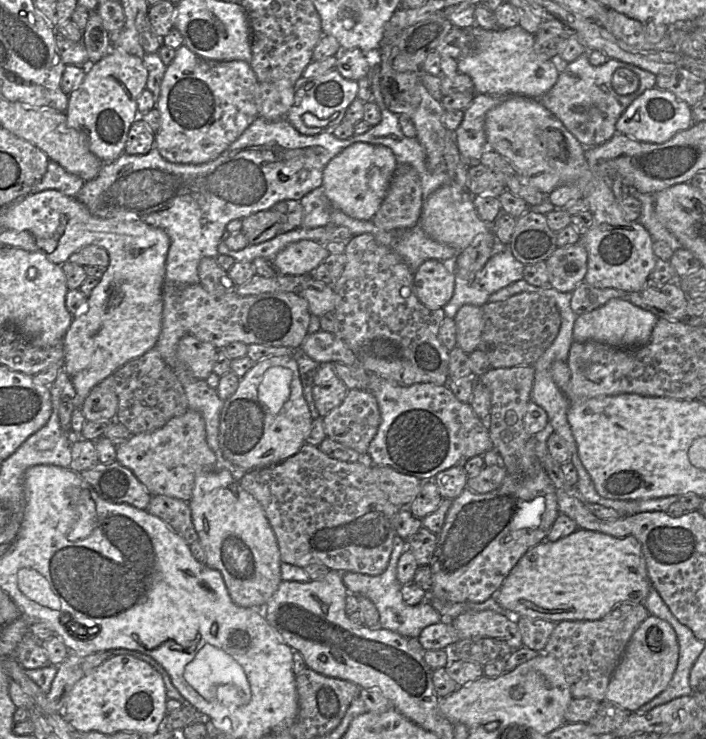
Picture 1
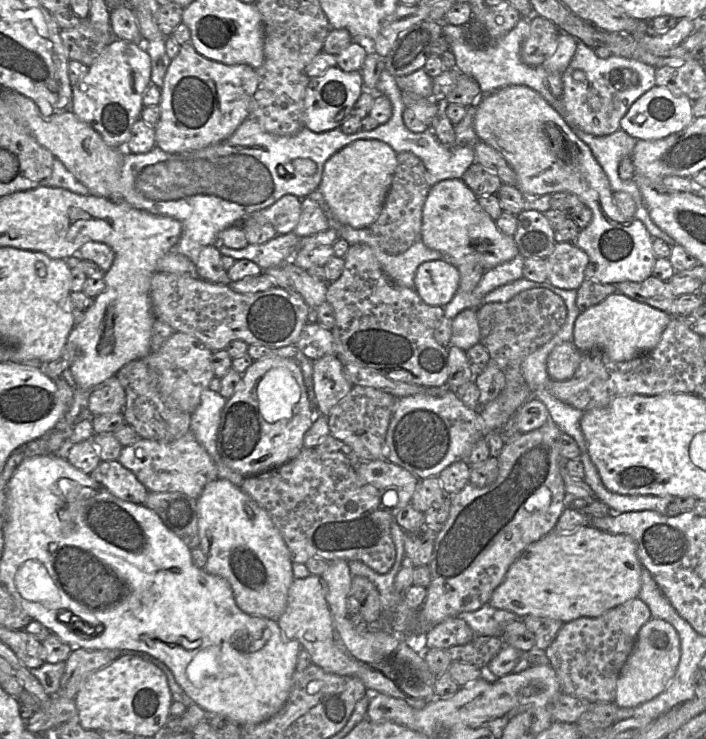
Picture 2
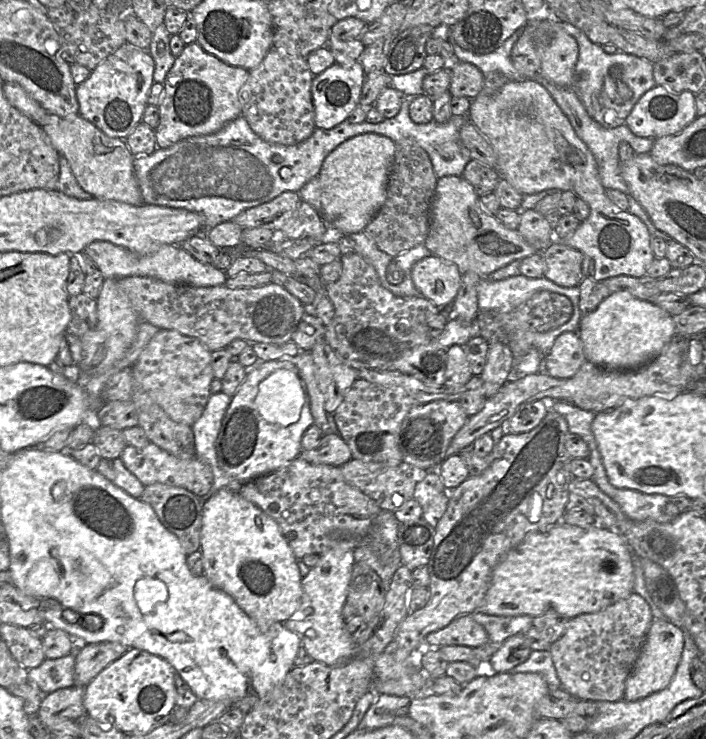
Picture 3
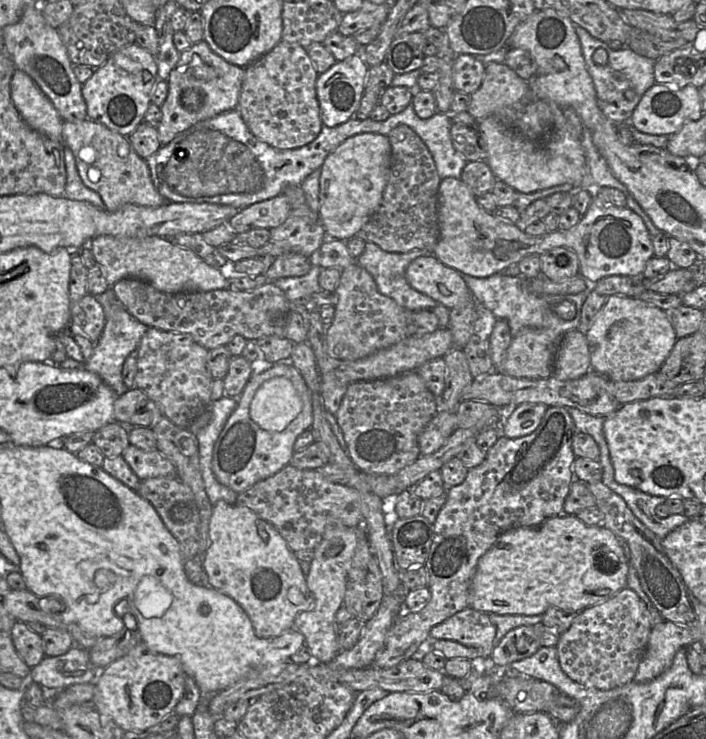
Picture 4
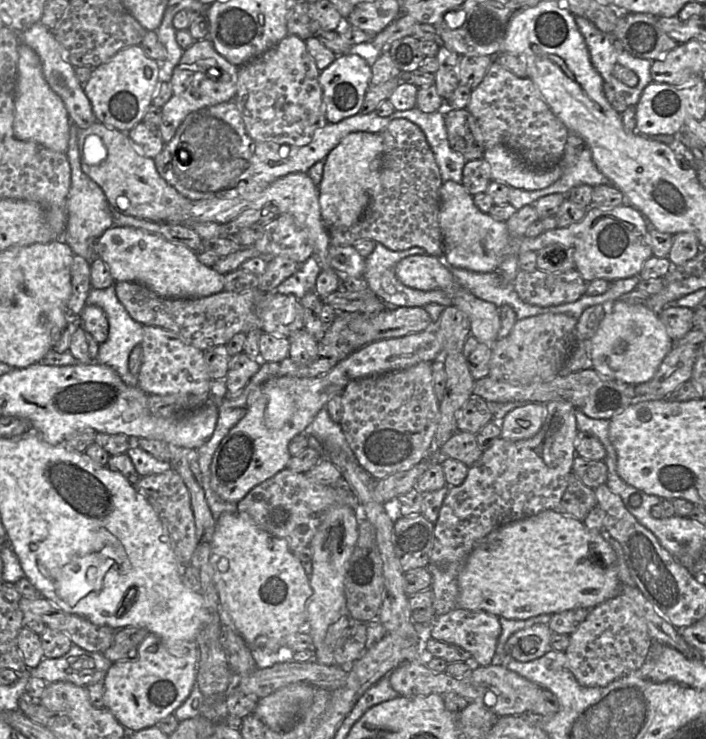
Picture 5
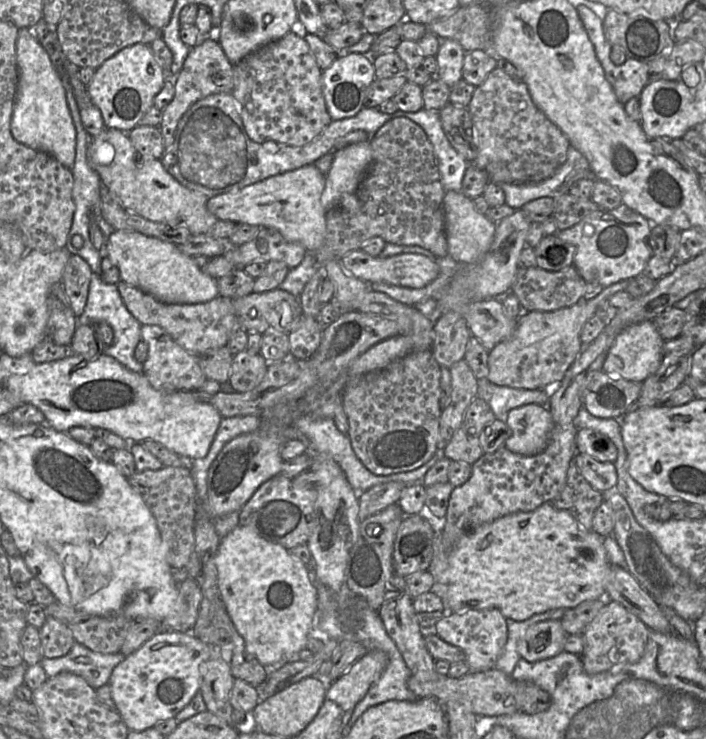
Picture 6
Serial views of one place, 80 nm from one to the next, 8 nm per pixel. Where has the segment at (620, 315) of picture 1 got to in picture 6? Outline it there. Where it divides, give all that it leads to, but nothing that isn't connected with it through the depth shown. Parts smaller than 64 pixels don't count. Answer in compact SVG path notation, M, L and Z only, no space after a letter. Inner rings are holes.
M652 320L630 325L623 329L615 338L602 370L609 375L621 376L626 380L643 382L659 368L664 356L664 341Z

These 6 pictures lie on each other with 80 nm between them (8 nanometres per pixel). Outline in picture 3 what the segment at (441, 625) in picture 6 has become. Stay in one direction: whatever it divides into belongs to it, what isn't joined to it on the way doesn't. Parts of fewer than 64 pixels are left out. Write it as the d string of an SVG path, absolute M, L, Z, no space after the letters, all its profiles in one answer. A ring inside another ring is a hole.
M473 614L456 617L444 628L428 634L425 639L432 648L448 645L479 647L489 641L486 630L474 620Z

